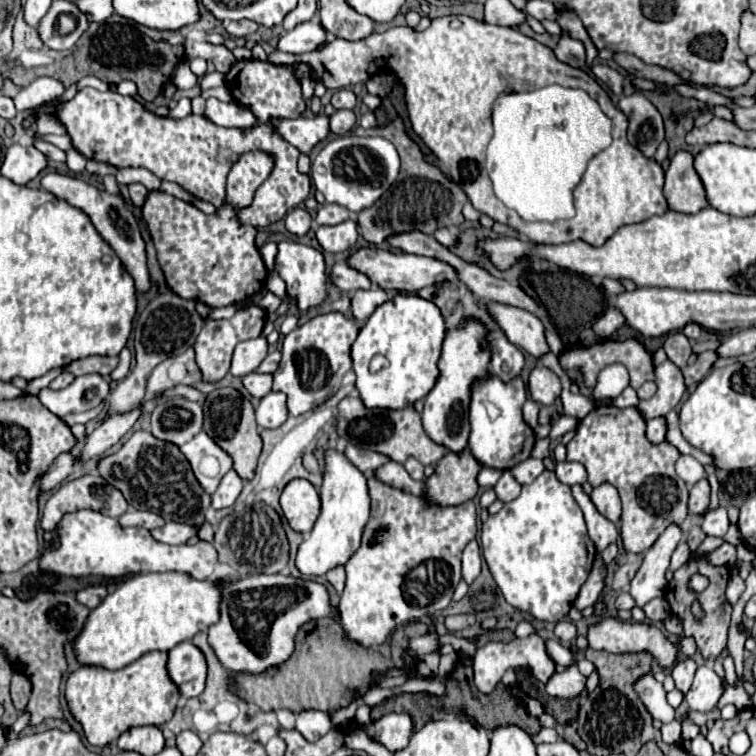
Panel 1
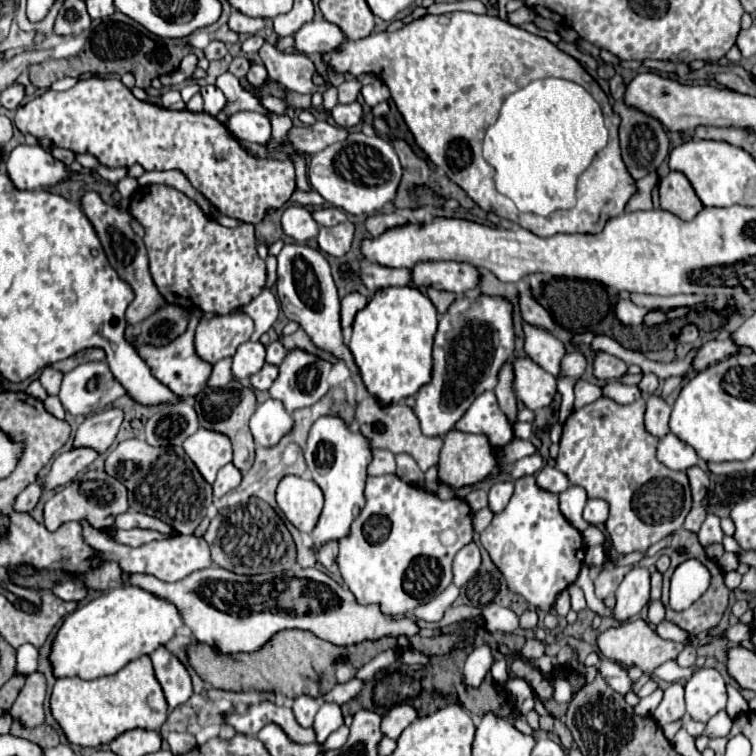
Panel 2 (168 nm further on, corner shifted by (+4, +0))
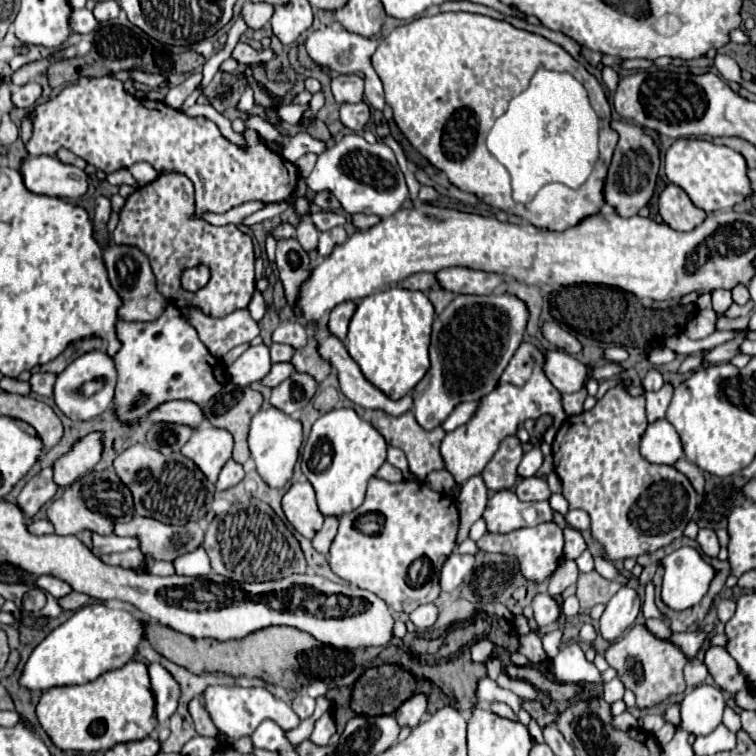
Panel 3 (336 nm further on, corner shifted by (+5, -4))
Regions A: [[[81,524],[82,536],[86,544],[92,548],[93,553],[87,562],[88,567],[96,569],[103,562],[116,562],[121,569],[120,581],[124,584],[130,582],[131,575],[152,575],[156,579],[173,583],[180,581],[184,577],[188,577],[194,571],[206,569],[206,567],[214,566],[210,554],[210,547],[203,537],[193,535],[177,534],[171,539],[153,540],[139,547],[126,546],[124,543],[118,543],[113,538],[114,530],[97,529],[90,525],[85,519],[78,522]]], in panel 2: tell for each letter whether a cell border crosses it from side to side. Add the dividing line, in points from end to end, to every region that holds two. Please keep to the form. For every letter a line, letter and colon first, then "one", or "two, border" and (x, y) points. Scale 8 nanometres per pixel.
A: one

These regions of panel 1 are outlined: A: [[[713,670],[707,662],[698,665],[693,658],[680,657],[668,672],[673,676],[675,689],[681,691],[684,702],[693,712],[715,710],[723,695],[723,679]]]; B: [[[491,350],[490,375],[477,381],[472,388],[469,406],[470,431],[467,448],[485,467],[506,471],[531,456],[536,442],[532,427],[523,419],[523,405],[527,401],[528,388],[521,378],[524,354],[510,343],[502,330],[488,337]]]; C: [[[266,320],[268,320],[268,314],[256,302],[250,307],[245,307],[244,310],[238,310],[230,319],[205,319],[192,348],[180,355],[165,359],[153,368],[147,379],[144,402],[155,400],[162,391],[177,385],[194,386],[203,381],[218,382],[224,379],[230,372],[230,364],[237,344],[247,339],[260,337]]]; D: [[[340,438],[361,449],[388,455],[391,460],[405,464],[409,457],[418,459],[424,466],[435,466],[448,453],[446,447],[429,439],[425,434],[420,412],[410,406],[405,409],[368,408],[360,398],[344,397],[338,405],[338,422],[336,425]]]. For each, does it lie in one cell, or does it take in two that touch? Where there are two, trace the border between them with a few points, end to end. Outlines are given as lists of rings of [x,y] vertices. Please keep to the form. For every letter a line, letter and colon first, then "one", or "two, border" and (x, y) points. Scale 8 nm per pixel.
A: two, border (699, 665), (695, 669), (690, 687), (683, 695)
B: two, border (490, 374), (494, 374), (503, 381), (510, 380), (517, 375), (520, 376)
C: two, border (192, 348), (194, 360), (203, 380)
D: one

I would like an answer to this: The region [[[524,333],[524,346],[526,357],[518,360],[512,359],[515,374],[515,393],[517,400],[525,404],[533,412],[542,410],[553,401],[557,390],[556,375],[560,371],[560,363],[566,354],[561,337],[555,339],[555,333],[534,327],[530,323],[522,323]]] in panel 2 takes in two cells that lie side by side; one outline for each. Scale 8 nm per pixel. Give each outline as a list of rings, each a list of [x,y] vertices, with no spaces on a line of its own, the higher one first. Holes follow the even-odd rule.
[[[522,323],[526,357],[540,365],[542,369],[556,376],[560,371],[560,363],[566,354],[561,337],[555,339],[555,333],[534,327],[530,323]]]
[[[529,357],[512,359],[512,363],[517,400],[533,412],[548,407],[558,392],[556,376],[542,369]]]

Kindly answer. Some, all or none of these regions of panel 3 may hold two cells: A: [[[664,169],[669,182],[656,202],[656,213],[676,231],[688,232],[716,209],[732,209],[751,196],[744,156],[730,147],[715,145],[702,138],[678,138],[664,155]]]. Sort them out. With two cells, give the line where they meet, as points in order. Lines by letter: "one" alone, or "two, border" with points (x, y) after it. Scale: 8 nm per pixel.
A: two, border (668, 183), (679, 186), (696, 206), (707, 213)

